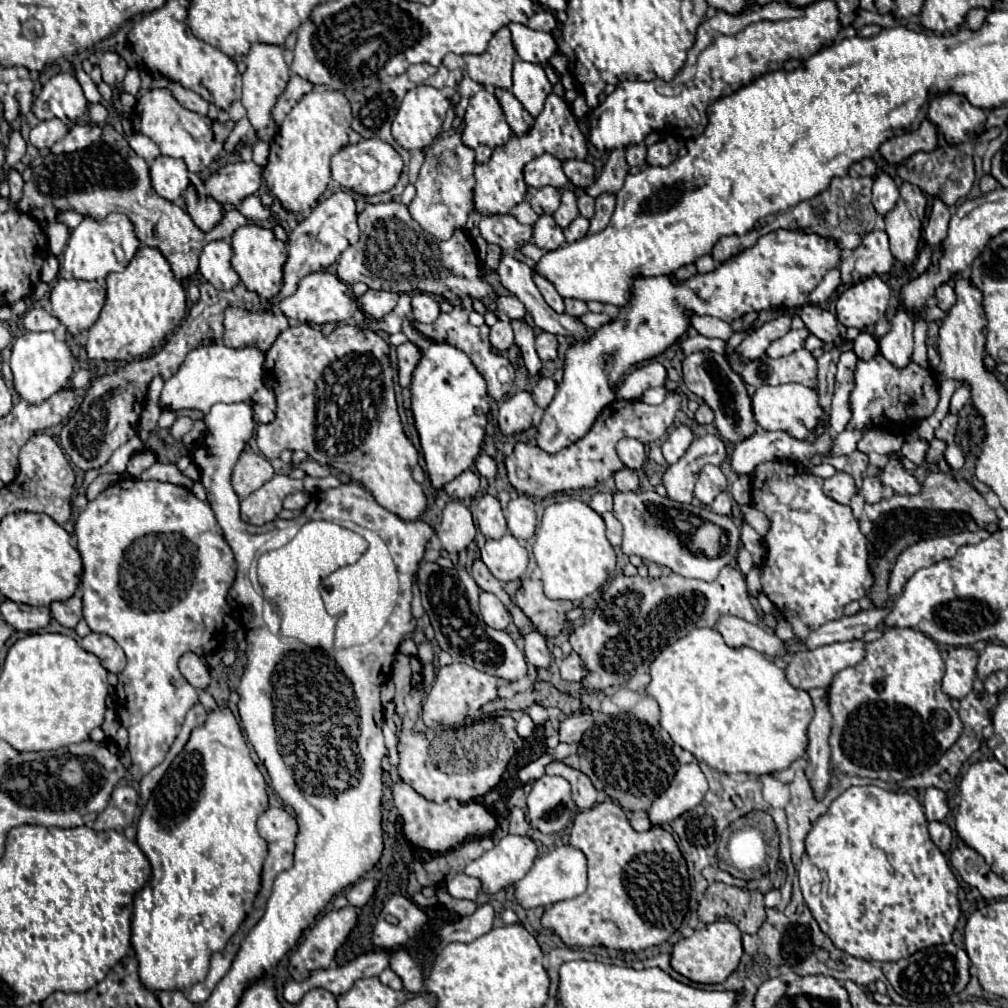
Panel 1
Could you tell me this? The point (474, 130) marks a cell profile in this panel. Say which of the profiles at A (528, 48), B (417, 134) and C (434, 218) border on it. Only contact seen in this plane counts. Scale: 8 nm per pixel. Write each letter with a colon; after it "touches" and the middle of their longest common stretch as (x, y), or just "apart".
A: apart
B: apart
C: touches (464, 142)

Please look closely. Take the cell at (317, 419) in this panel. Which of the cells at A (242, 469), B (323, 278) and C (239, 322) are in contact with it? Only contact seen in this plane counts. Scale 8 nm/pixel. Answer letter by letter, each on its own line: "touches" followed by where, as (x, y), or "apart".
A: touches (266, 457)
B: touches (306, 323)
C: touches (277, 337)

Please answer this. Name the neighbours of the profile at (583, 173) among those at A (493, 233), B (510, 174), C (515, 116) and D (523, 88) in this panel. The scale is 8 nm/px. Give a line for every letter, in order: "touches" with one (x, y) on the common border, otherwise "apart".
A: apart
B: touches (574, 158)
C: apart
D: apart

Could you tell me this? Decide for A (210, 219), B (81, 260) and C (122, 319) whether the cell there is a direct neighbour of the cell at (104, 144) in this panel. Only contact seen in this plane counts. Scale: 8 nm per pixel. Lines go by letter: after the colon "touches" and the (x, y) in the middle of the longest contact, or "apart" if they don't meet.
A: touches (197, 225)
B: touches (124, 215)
C: touches (164, 259)

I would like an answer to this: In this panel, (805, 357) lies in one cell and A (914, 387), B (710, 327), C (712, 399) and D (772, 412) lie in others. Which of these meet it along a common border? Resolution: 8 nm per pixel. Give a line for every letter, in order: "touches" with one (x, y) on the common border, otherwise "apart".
A: apart
B: apart
C: touches (744, 381)
D: touches (785, 383)

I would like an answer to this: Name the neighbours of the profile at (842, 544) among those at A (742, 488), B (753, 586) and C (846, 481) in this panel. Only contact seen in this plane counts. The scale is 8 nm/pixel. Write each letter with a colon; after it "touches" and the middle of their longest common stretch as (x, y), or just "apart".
A: touches (750, 491)
B: touches (760, 579)
C: touches (831, 497)

